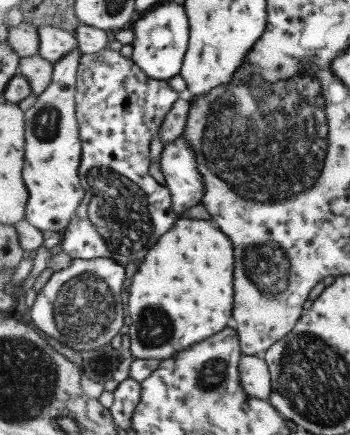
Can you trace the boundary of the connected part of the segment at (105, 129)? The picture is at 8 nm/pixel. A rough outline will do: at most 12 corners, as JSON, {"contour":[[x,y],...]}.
{"contour":[[105,48],[77,114],[74,260],[139,265],[181,217],[149,175],[181,93]]}

